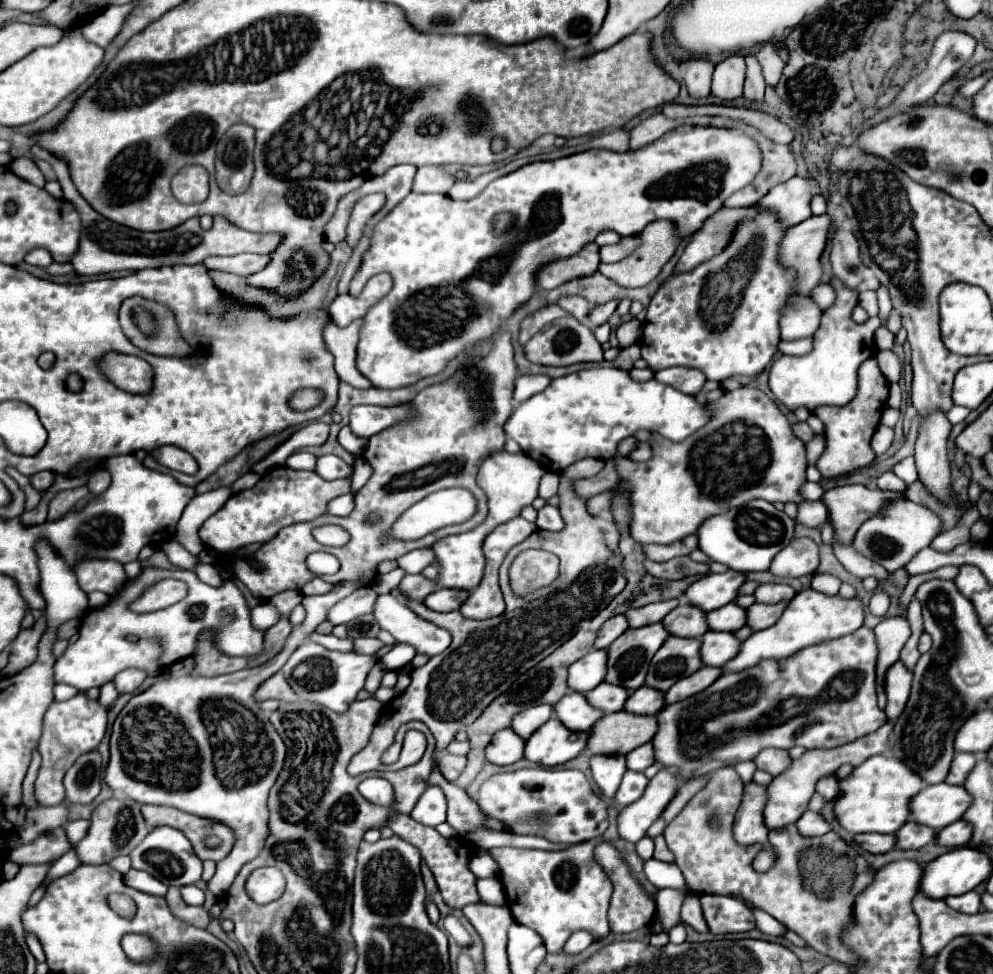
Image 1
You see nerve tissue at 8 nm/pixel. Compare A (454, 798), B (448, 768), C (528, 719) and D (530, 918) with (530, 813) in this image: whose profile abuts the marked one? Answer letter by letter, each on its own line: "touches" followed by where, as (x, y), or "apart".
A: touches (489, 817)
B: apart
C: apart
D: touches (586, 840)

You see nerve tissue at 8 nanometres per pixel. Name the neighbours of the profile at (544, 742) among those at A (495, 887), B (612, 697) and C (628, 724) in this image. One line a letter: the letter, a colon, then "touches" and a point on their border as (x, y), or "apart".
A: apart
B: apart
C: touches (588, 740)

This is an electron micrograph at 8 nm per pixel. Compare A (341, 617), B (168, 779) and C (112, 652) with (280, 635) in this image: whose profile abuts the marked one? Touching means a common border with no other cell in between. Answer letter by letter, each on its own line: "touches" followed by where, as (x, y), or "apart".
A: apart
B: touches (283, 647)
C: touches (265, 643)

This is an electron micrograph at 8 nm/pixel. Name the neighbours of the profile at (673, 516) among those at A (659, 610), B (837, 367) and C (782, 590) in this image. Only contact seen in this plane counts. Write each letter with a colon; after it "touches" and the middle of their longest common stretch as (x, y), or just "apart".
A: apart
B: touches (777, 402)
C: apart

